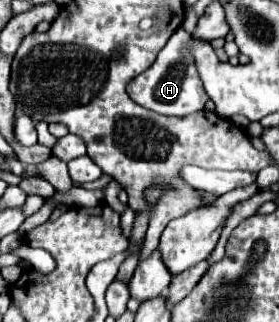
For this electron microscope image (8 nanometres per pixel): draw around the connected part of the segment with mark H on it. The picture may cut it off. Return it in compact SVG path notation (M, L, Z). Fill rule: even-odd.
M181 27L171 35L167 45L157 55L157 61L145 73L141 73L131 81L127 93L131 93L133 101L161 115L175 115L175 117L185 117L205 107L205 103L209 101L209 95L205 93L203 83L199 79L195 59L189 51L189 41L191 41L191 35Z

